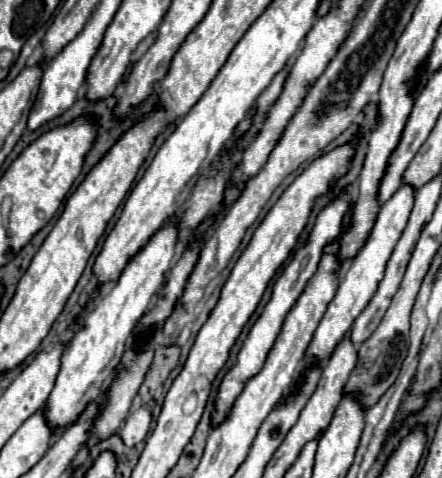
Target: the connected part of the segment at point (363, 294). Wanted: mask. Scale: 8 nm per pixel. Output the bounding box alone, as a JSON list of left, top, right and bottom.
[288,186,414,394]

